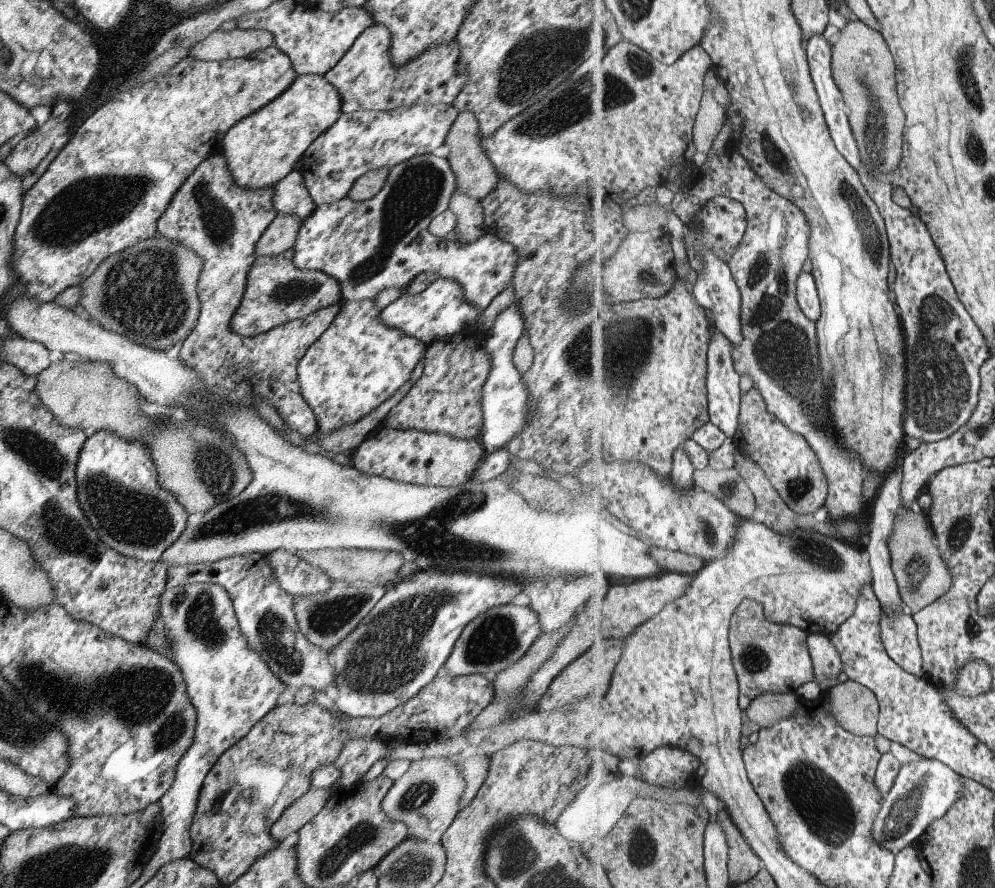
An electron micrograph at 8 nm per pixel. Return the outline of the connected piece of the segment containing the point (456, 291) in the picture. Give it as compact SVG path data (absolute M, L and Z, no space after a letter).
M437 277L427 285L423 292L419 294L403 293L397 300L387 304L379 312L379 320L385 326L395 328L398 332L403 332L406 336L428 346L435 340L457 334L459 330L468 331L475 324L480 312L481 310L477 310L473 304L465 302L461 286L455 280Z

